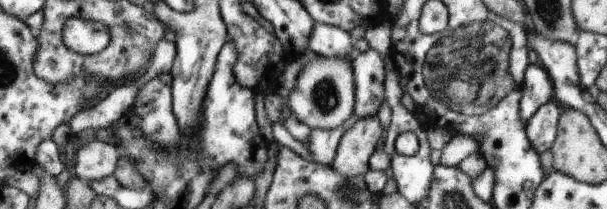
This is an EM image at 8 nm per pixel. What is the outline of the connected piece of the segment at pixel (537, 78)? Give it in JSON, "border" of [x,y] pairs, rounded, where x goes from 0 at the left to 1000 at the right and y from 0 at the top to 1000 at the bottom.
{"border":[[[870,301],[862,335],[853,344],[858,373],[860,469],[855,478],[855,536],[862,598],[880,531],[900,483],[911,469],[909,411],[900,344],[883,316],[883,301]]]}

